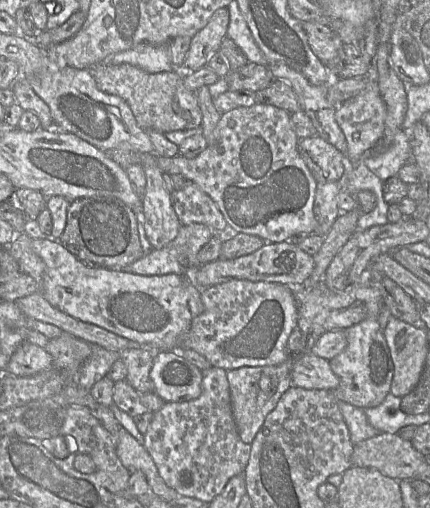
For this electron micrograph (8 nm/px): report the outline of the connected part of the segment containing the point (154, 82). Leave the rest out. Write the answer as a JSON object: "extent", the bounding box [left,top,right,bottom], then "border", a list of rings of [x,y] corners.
{"extent":[90,63,202,133],"border":[[[102,63],[90,69],[98,89],[124,99],[130,106],[138,125],[144,130],[166,133],[176,130],[190,130],[202,124],[202,112],[196,91],[185,87],[182,69],[148,73],[125,63],[119,65]]]}

